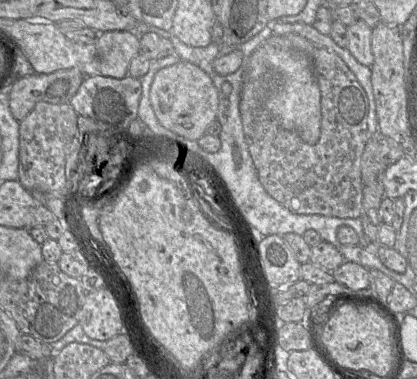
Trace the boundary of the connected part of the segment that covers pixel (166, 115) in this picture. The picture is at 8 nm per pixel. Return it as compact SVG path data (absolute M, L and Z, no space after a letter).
M179 60L157 71L150 88L150 103L164 128L188 140L198 141L206 134L208 125L216 120L219 97L211 78L202 69Z

